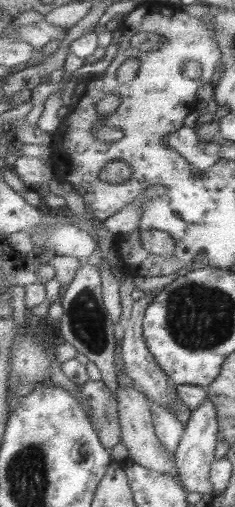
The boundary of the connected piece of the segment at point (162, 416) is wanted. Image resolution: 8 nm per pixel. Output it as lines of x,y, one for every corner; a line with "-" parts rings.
152,401
152,408
155,413
157,435
160,437
162,444
164,444
173,455
176,455
185,437
187,427
183,425
177,414
172,412
172,410
168,410
166,406

